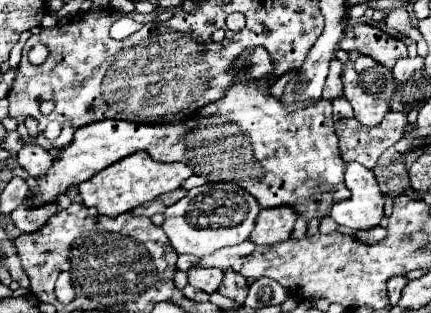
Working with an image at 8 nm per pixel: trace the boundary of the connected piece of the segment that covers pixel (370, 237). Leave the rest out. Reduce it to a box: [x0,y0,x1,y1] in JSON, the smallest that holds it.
[355,227,387,244]

